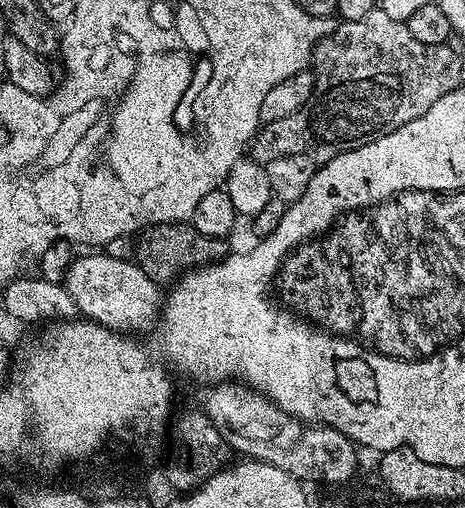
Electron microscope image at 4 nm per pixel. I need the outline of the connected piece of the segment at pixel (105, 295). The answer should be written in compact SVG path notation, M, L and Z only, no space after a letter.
M83 253L80 259L75 259L67 267L67 276L61 279L67 288L69 297L73 297L76 312L84 320L98 323L108 327L111 331L120 333L139 333L135 331L147 331L151 326L158 324L161 319L161 287L154 283L139 267L139 264L130 258L118 259L106 253Z

